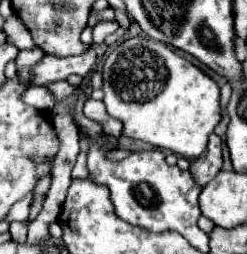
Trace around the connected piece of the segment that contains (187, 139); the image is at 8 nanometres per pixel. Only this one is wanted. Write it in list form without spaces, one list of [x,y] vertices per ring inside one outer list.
[[[131,37],[117,45],[103,65],[103,79],[103,103],[111,117],[123,121],[123,135],[151,143],[159,149],[169,149],[175,155],[197,159],[205,151],[209,135],[221,121],[219,85],[191,61],[171,51],[167,45],[151,41],[147,37]]]

